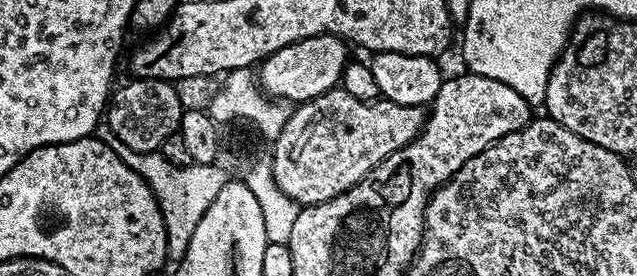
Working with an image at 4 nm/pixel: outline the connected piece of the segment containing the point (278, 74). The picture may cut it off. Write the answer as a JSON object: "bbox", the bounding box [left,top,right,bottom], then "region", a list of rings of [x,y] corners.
{"bbox":[258,33,350,103],"region":[[[319,33],[306,39],[298,39],[260,62],[258,84],[269,98],[279,99],[284,103],[309,101],[341,84],[344,68],[350,60],[348,49],[350,50],[349,42],[332,33]]]}

